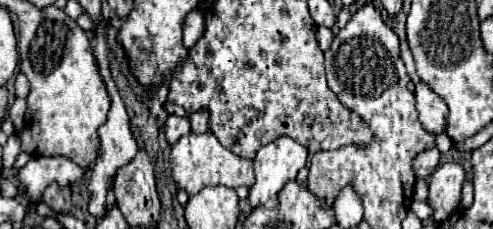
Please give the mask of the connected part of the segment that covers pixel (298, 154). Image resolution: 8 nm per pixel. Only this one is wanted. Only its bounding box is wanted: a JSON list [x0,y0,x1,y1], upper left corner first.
[247,137,307,209]

